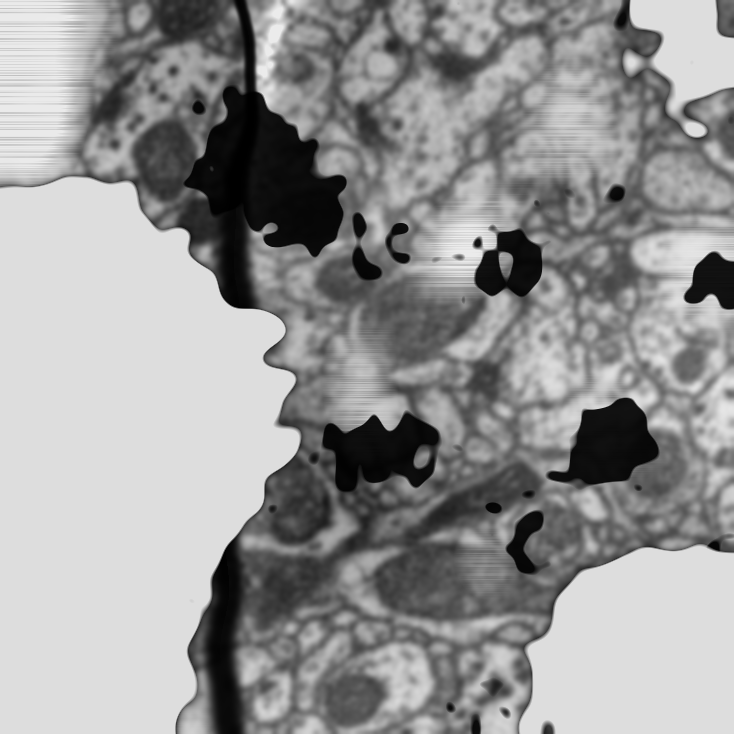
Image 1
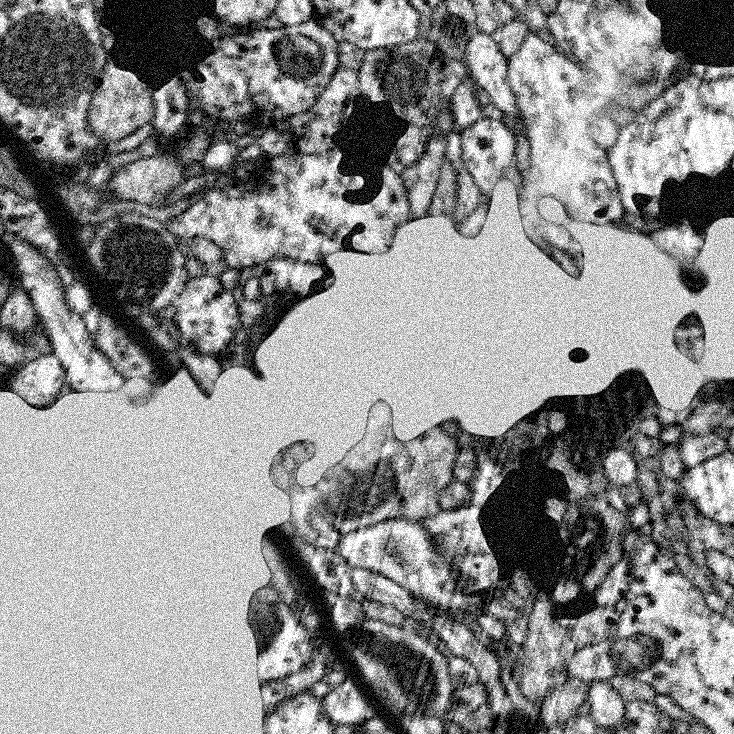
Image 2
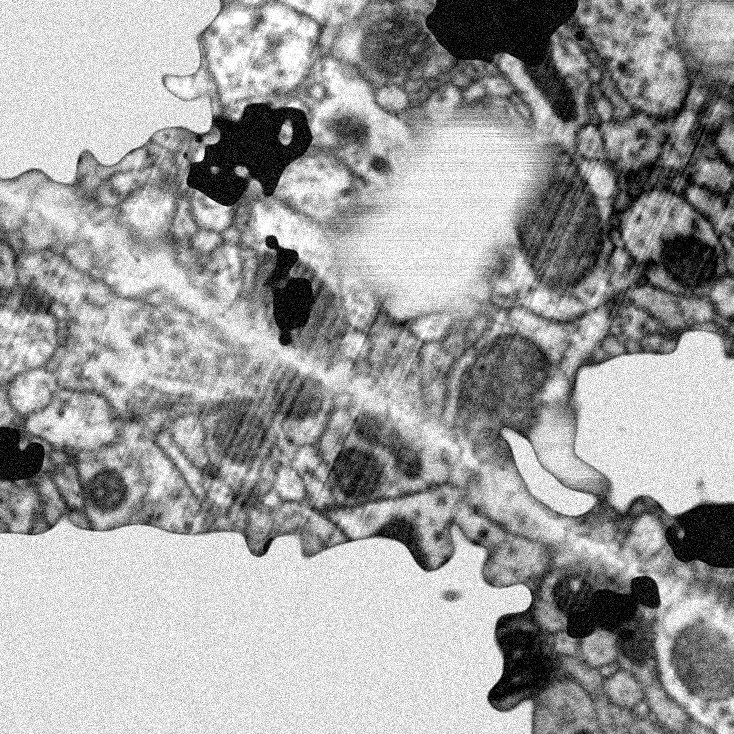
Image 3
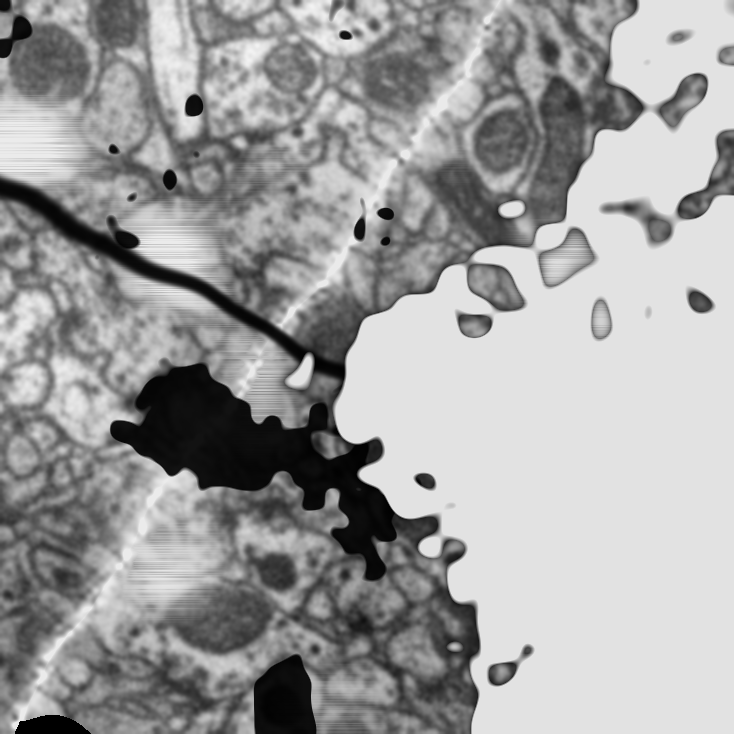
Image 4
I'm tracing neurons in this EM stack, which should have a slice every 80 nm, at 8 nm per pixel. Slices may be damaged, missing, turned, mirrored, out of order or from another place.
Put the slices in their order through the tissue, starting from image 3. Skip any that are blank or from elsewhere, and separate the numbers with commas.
3, 1, 4, 2

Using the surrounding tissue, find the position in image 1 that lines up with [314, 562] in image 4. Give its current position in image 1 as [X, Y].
[209, 261]

